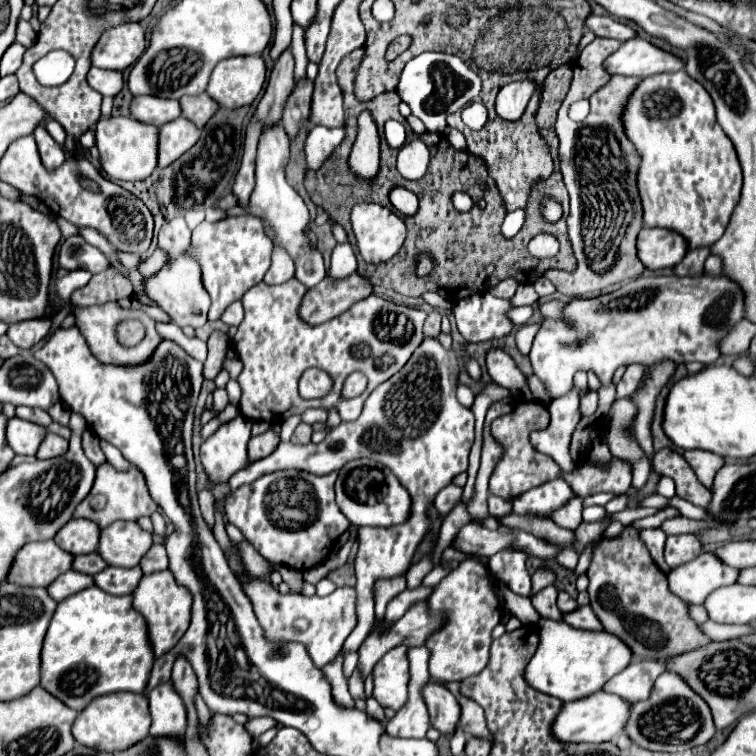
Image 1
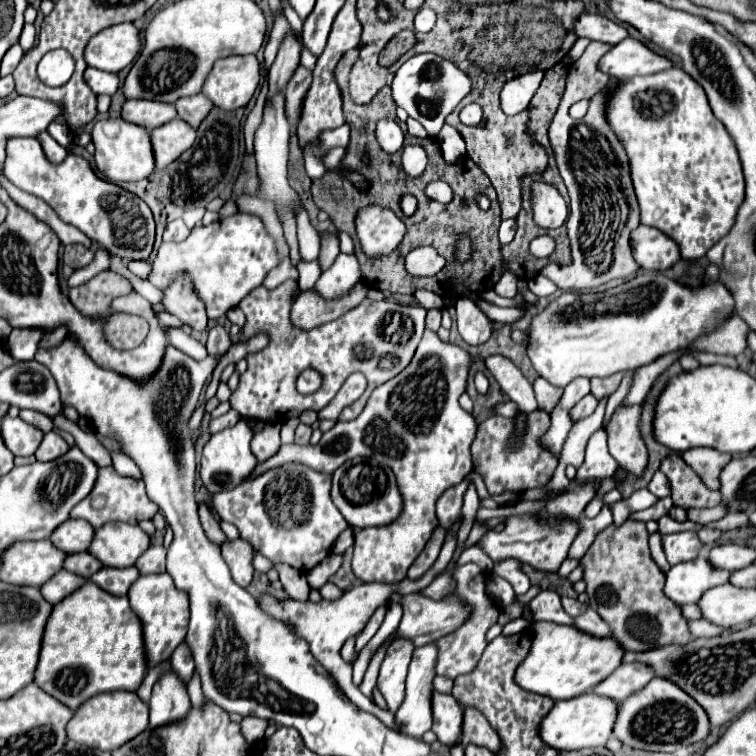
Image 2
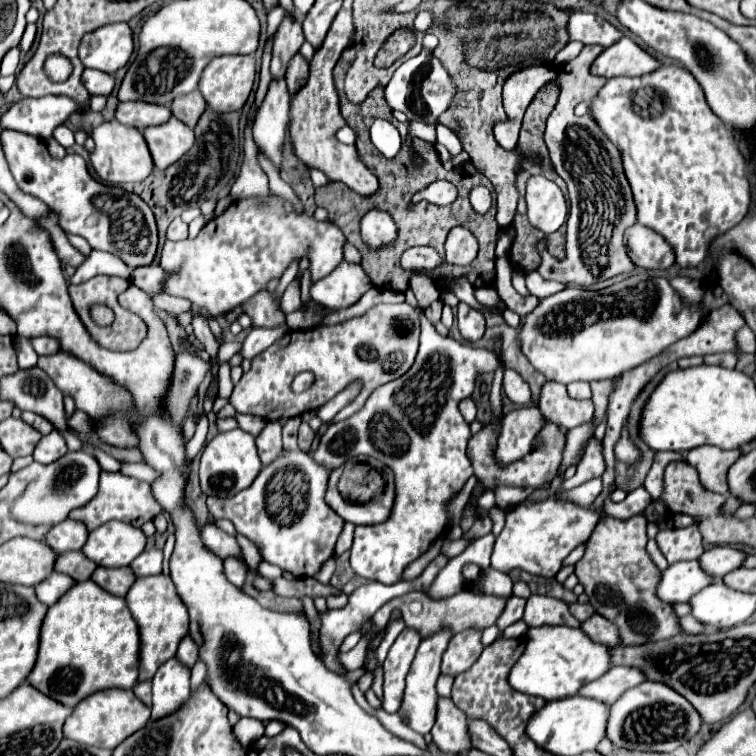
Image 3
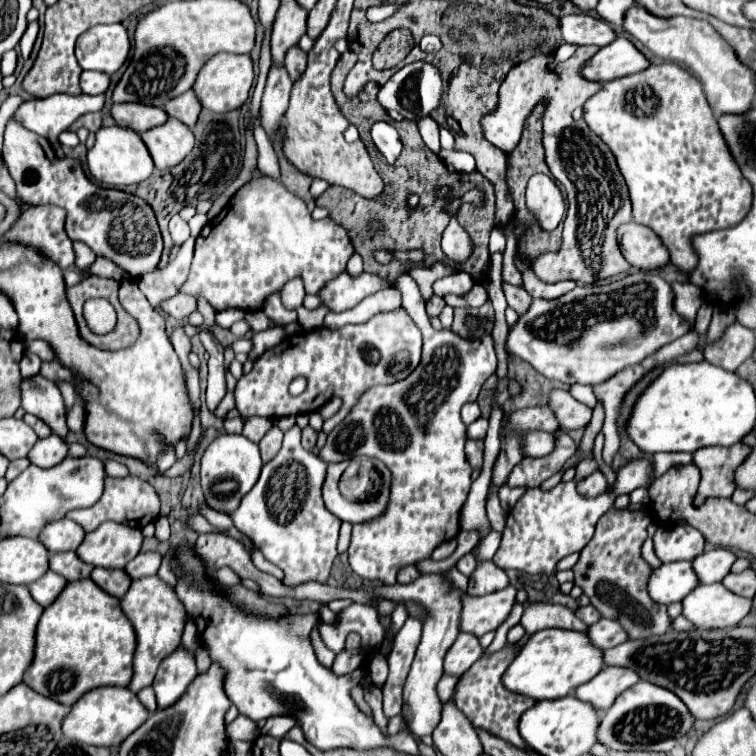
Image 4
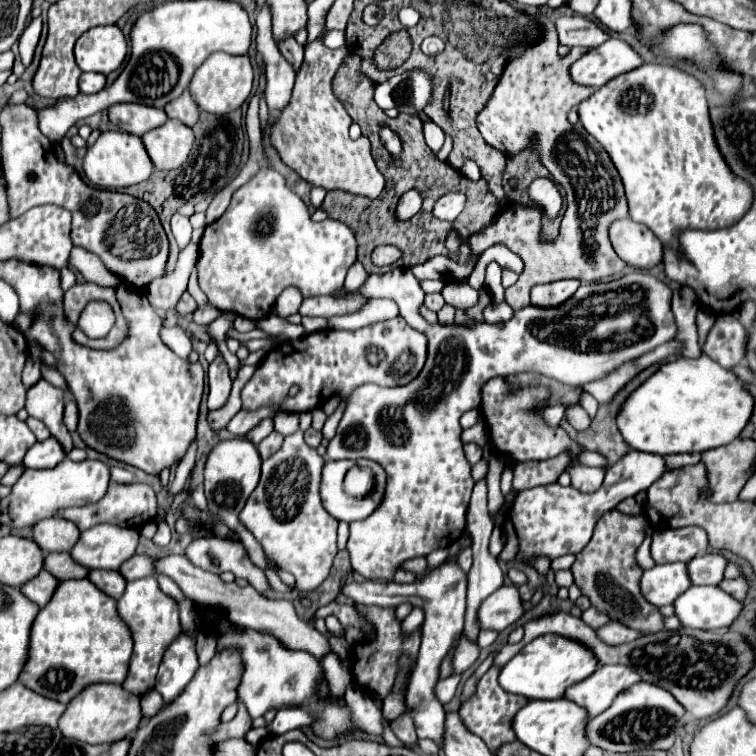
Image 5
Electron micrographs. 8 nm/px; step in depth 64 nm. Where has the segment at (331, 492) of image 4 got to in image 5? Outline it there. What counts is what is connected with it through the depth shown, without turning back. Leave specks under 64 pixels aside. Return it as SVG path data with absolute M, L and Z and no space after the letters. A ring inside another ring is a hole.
M371 460L329 461L322 470L322 484L320 484L322 504L336 520L356 522L368 518L382 504L384 488L386 488L386 472L378 463ZM355 465L368 467L374 472L374 490L364 498L352 498L342 490L344 474Z

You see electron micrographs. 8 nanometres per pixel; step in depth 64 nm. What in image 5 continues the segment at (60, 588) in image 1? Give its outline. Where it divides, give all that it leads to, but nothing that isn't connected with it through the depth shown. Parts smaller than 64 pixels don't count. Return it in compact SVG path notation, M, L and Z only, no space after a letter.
M44 570L44 572L40 572L40 576L36 576L34 580L28 580L28 584L20 586L20 590L22 590L32 602L36 602L36 604L42 608L42 606L46 606L46 604L50 602L50 598L54 596L58 584L60 584L60 580Z

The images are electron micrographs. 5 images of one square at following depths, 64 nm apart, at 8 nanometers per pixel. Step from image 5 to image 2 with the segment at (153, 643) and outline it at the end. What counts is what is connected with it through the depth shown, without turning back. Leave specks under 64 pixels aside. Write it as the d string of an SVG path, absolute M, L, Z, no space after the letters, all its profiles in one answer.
M160 572L160 574L140 576L132 584L128 598L132 610L138 614L144 626L144 646L146 646L148 666L158 664L158 660L170 658L176 646L184 640L188 630L188 594L180 592L174 586L174 580L172 576L168 576L168 572Z

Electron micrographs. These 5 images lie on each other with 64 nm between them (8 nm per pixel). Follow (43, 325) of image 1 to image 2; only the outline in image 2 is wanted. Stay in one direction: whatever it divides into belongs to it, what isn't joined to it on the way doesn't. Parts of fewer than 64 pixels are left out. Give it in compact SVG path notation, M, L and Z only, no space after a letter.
M14 328L8 336L10 354L16 360L32 360L44 334L46 332L42 328Z

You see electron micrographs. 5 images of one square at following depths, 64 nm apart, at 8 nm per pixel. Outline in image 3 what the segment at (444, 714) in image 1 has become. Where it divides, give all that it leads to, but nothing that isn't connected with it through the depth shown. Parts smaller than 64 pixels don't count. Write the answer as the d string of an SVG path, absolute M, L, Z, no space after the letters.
M438 698L432 738L438 748L448 754L466 754L472 748L468 738L468 718L456 708L452 698Z

